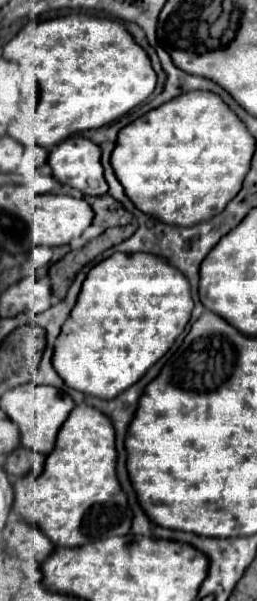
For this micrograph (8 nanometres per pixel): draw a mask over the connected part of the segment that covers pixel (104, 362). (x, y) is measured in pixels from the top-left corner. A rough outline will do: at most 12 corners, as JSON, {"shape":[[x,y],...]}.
{"shape":[[114,252],[86,276],[52,364],[104,400],[184,332],[166,258]]}

